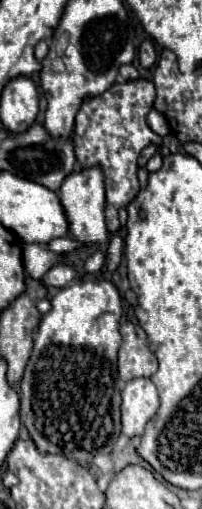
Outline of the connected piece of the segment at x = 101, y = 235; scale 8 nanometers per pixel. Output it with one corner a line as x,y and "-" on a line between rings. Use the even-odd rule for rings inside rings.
89,167
79,169
71,173
59,191
61,203
65,207
67,219
69,219
69,231
71,237
81,241
83,245
103,245
107,243
107,227
105,227
105,181
103,181
103,169
101,167

